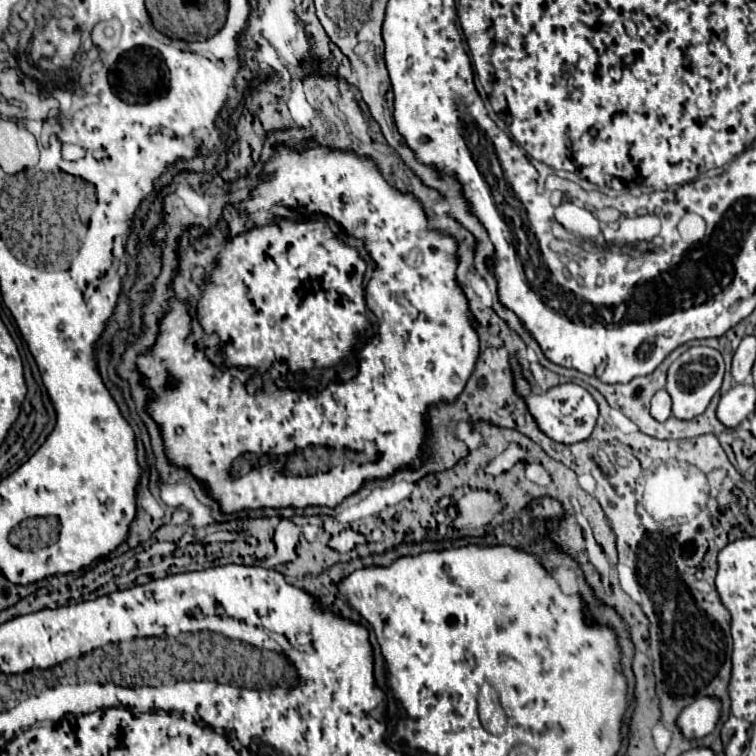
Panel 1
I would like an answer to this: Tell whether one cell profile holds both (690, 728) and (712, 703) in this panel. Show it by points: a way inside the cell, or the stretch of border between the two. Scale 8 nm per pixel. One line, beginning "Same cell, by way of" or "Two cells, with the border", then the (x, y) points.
Same cell, by way of (687, 720)

